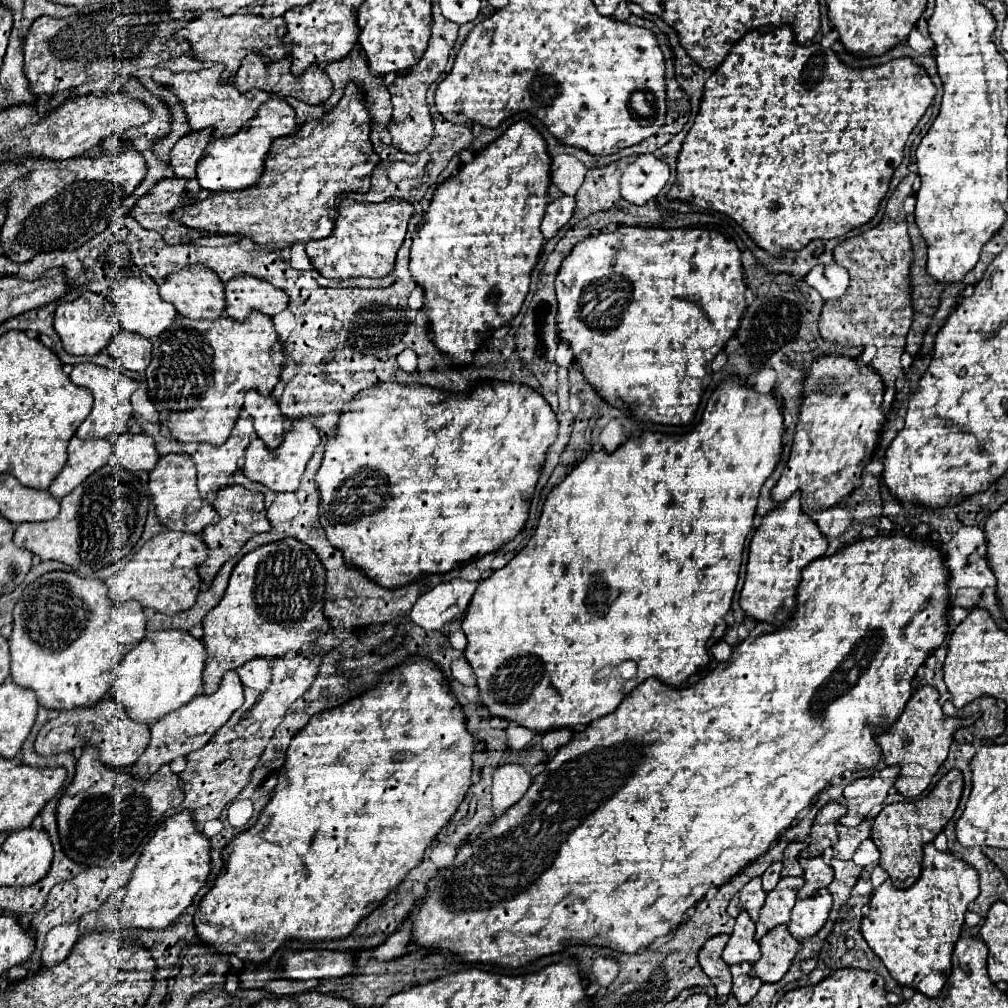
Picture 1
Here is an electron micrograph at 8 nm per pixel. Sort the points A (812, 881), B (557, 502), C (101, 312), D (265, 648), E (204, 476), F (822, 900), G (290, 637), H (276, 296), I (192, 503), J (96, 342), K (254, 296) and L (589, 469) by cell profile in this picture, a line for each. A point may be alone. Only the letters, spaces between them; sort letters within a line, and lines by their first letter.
A
B L
C J
D G
E
F
H K
I

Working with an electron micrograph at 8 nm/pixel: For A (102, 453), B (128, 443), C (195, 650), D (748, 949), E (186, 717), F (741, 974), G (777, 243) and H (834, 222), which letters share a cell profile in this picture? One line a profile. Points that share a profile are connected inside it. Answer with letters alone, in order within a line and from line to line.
A
B
C
D
E
F
G H

